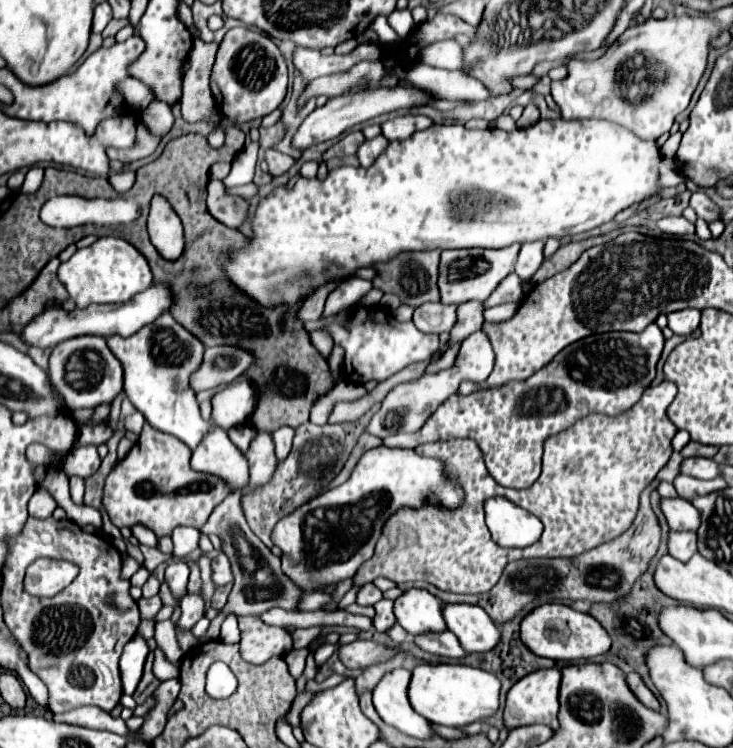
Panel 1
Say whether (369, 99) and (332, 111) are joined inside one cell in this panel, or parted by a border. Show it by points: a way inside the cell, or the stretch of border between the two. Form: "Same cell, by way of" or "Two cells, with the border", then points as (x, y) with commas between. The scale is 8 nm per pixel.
Same cell, by way of (335, 114)

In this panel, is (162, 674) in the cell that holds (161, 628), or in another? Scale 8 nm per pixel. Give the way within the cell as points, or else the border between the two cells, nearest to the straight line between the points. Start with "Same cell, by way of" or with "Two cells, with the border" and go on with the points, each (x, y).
Two cells, with the border (158, 647), (163, 651), (163, 654), (165, 654), (165, 658), (167, 658), (167, 660), (169, 660), (171, 664), (179, 666)

